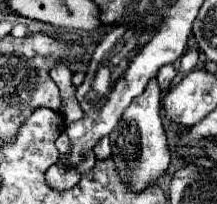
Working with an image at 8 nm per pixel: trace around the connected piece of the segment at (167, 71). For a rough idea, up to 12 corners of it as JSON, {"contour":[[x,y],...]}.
{"contour":[[172,64],[158,70],[160,88],[168,90],[176,70]]}

